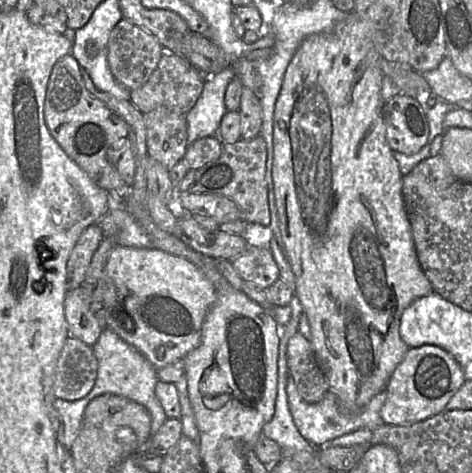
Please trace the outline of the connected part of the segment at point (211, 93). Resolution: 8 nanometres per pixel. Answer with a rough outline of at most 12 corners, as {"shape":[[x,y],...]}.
{"shape":[[232,67],[205,75],[185,115],[188,144],[218,136]]}

